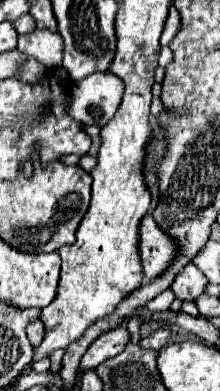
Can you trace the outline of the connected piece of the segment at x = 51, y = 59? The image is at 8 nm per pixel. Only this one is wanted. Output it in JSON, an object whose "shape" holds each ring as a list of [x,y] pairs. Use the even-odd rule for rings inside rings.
{"shape":[[[35,28],[33,32],[19,34],[17,50],[37,58],[45,68],[59,68],[61,66],[61,58],[63,58],[63,40],[61,40],[59,32],[51,32],[49,28]]]}

